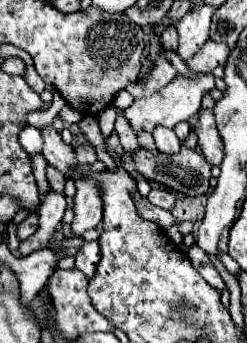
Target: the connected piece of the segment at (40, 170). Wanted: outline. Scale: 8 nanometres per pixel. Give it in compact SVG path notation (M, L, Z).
M36 154L36 156L30 156L30 162L32 162L34 176L36 176L36 182L38 182L38 188L40 188L40 196L42 196L48 190L48 182L46 182L46 160L44 160L42 154Z

